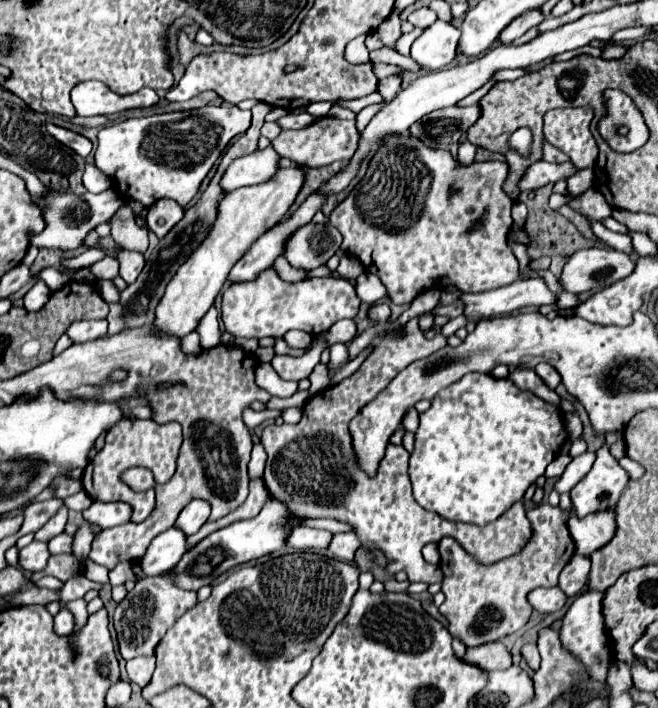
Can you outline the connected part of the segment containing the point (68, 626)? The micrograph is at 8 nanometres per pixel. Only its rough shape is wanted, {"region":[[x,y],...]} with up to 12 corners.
{"region":[[61,603],[55,616],[55,632],[65,636],[73,630],[73,614]]}

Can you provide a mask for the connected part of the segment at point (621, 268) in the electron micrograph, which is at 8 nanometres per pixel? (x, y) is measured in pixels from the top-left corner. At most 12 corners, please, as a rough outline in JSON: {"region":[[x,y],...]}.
{"region":[[613,248],[575,252],[561,276],[567,292],[599,290],[635,270]]}

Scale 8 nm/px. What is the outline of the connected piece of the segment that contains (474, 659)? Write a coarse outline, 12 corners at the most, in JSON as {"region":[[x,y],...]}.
{"region":[[501,642],[467,648],[465,662],[485,670],[513,664]]}

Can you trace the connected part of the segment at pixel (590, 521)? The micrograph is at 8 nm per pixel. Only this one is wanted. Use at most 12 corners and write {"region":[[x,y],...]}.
{"region":[[613,512],[569,518],[575,552],[589,556],[615,536]]}

